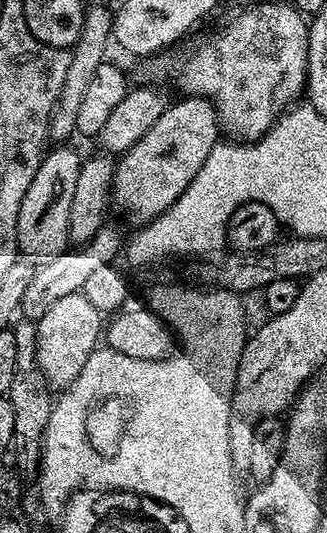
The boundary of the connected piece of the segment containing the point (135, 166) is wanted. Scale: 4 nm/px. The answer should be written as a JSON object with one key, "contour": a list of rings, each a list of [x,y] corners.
{"contour":[[[204,96],[177,98],[163,110],[159,122],[131,146],[131,150],[120,153],[113,169],[112,203],[125,216],[137,222],[154,220],[166,212],[191,186],[199,166],[207,162],[207,154],[219,143],[217,112],[211,101]]]}

